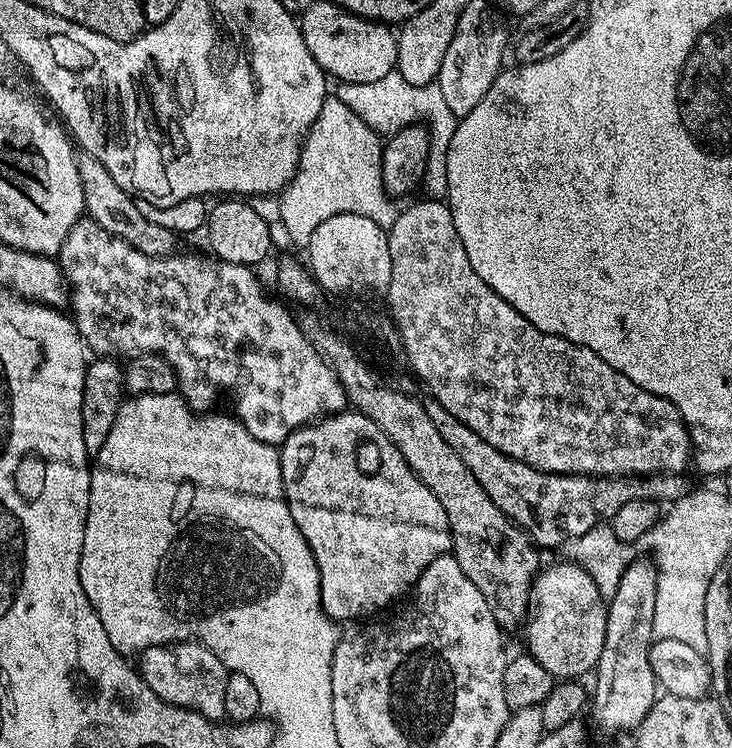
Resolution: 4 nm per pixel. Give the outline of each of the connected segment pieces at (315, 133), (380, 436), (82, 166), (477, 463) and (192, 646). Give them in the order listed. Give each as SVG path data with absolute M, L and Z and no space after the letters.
M334 94L322 106L322 114L308 131L300 148L300 161L291 182L279 193L280 220L294 243L307 246L314 230L338 214L365 215L385 230L398 215L397 201L383 186L382 158L384 144L379 132L370 130L346 102Z
M345 410L336 413L335 416L326 416L322 420L317 420L315 424L307 424L304 428L294 430L284 439L284 443L279 445L279 449L284 496L288 500L290 518L294 518L294 524L298 526L302 538L306 538L306 542L314 554L314 562L318 566L320 575L320 604L324 607L325 614L332 620L356 622L387 609L393 602L399 601L405 594L411 593L422 570L426 570L426 566L430 566L430 562L434 562L434 558L449 555L452 547L452 535L450 534L450 522L446 518L446 510L442 510L442 502L438 502L438 498L434 498L434 494L430 494L430 490L414 474L414 470L410 470L410 466L406 462L406 458L402 458L398 446L394 446L394 442L369 416L364 416L355 410Z
M87 154L77 155L76 165L78 166L78 178L82 178L82 192L84 194L84 211L102 230L110 230L118 238L122 238L132 248L142 250L147 256L171 256L177 251L177 233L166 230L146 218L142 214L139 203L110 178L106 166L98 162L98 158Z
M430 394L423 397L422 403L426 414L430 414L430 422L434 422L434 426L438 426L438 434L442 434L442 438L449 444L450 450L454 450L454 454L458 454L458 458L462 458L462 462L466 462L466 470L470 470L470 474L474 474L474 478L478 478L478 486L482 486L482 490L486 490L486 494L490 494L490 502L494 502L494 506L498 506L498 510L502 510L502 514L506 514L518 527L523 528L532 537L532 543L540 550L556 548L559 544L567 545L569 541L579 540L580 536L586 534L591 528L611 521L612 516L631 499L675 502L688 495L694 488L694 484L687 480L687 475L674 472L661 472L643 478L567 476L557 472L543 472L532 466L526 466L524 462L518 462L514 458L502 454L494 446L490 446L490 442L486 442L486 438L474 434L474 430L470 430L470 426L466 426L461 420L454 418L454 414L447 412Z
M182 640L174 644L159 644L139 653L138 671L141 678L167 704L189 708L208 720L217 722L225 719L226 678L228 669L218 659L207 643L198 640Z

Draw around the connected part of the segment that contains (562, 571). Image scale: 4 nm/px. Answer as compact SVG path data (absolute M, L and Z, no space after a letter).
M552 564L543 569L532 582L532 600L530 615L523 629L524 640L528 643L527 655L533 656L554 678L580 678L583 672L591 673L604 649L606 618L608 609L605 597L596 589L596 583L577 564Z

